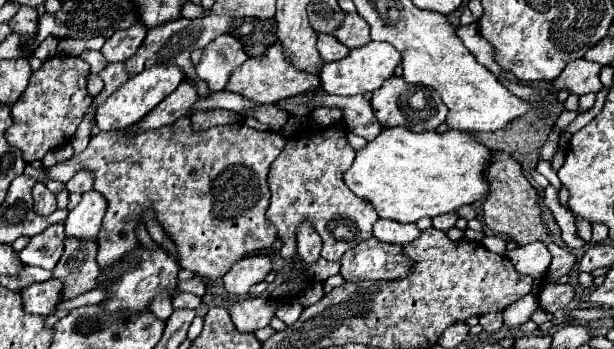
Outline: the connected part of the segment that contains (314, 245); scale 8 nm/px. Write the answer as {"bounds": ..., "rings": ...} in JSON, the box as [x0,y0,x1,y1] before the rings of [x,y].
{"bounds":[298,224,322,264],"rings":[[[302,224],[298,230],[298,258],[306,264],[318,262],[322,252],[322,240],[310,224]]]}

